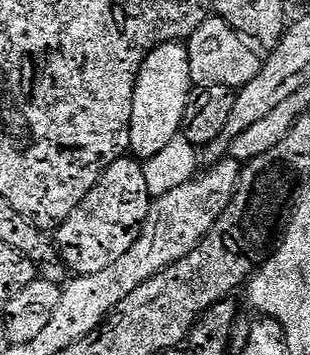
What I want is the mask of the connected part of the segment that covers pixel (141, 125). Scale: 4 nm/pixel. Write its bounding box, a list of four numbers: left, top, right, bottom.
[128,41,193,162]

